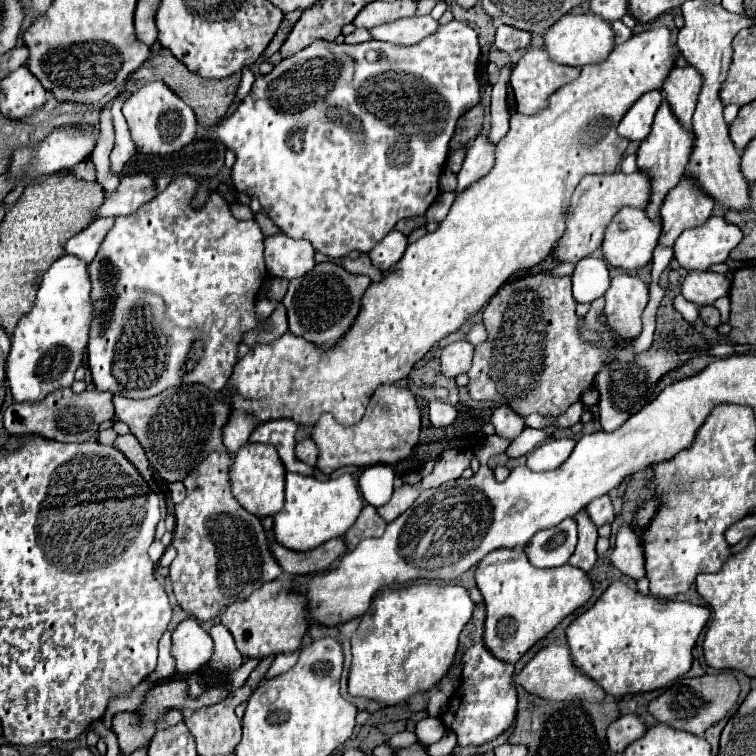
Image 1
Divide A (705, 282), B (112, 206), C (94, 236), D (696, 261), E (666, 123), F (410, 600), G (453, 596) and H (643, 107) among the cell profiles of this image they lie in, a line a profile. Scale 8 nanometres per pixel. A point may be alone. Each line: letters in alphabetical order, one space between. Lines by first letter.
A
B
C
D
E
F G
H

